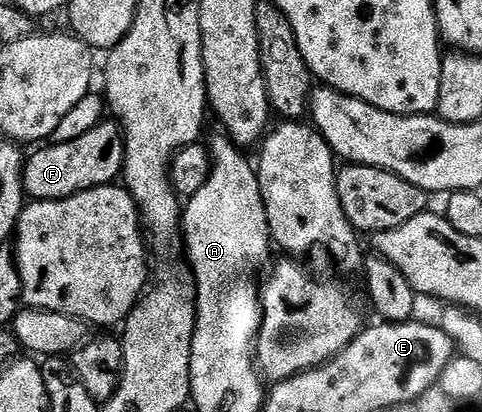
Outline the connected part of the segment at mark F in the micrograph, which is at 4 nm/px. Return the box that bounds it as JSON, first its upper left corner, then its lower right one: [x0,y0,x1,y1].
[22,121,124,201]

